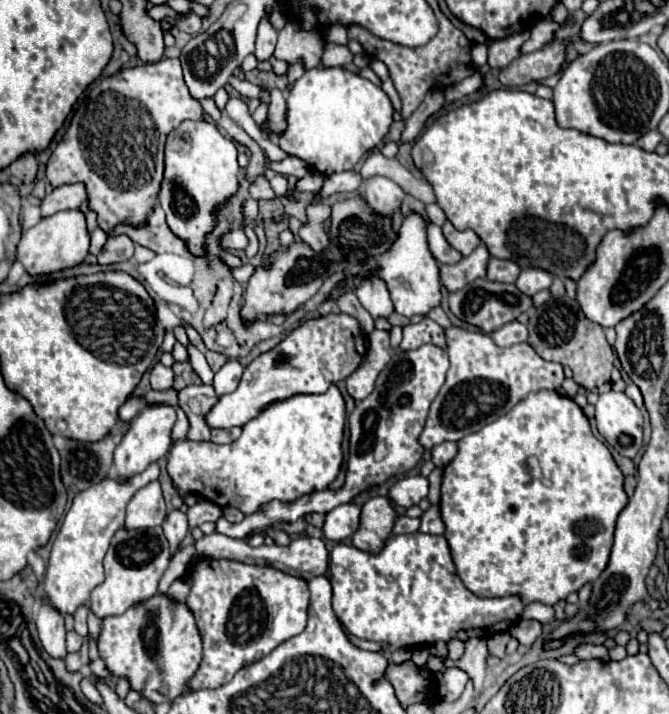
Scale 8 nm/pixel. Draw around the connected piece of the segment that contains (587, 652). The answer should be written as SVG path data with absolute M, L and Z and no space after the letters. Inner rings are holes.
M581 644L576 647L575 653L582 660L590 660L593 658L609 661L609 653L604 645Z

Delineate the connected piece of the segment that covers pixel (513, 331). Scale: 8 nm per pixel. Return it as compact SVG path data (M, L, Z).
M510 321L492 333L492 341L500 347L510 347L510 345L528 341L528 329L518 321Z

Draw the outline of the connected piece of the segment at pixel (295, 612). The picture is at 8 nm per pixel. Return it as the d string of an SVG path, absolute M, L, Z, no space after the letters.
M198 559L186 573L192 587L186 605L202 637L202 661L186 683L188 689L216 689L242 667L260 661L280 643L302 633L308 619L308 585L278 569L238 561Z

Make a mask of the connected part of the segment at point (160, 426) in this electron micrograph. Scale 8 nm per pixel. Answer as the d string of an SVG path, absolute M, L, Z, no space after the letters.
M142 403L138 415L132 419L128 431L124 433L120 445L114 451L114 471L118 473L118 477L132 477L134 473L142 473L142 469L146 469L146 465L164 457L172 447L170 431L172 431L174 423L176 423L174 407Z

